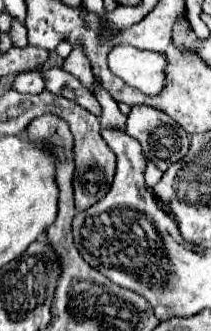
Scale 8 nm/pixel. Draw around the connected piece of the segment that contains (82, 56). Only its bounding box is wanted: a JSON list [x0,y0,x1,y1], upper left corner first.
[64,46,92,90]

